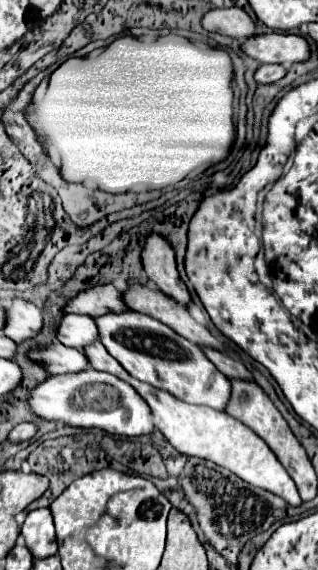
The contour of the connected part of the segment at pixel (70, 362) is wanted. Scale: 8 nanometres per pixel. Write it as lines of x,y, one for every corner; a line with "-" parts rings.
55,342
53,346
45,346
45,350
29,350
27,358
33,358
33,362
45,362
49,376
81,372
89,368
89,360
83,352
61,346
59,342

